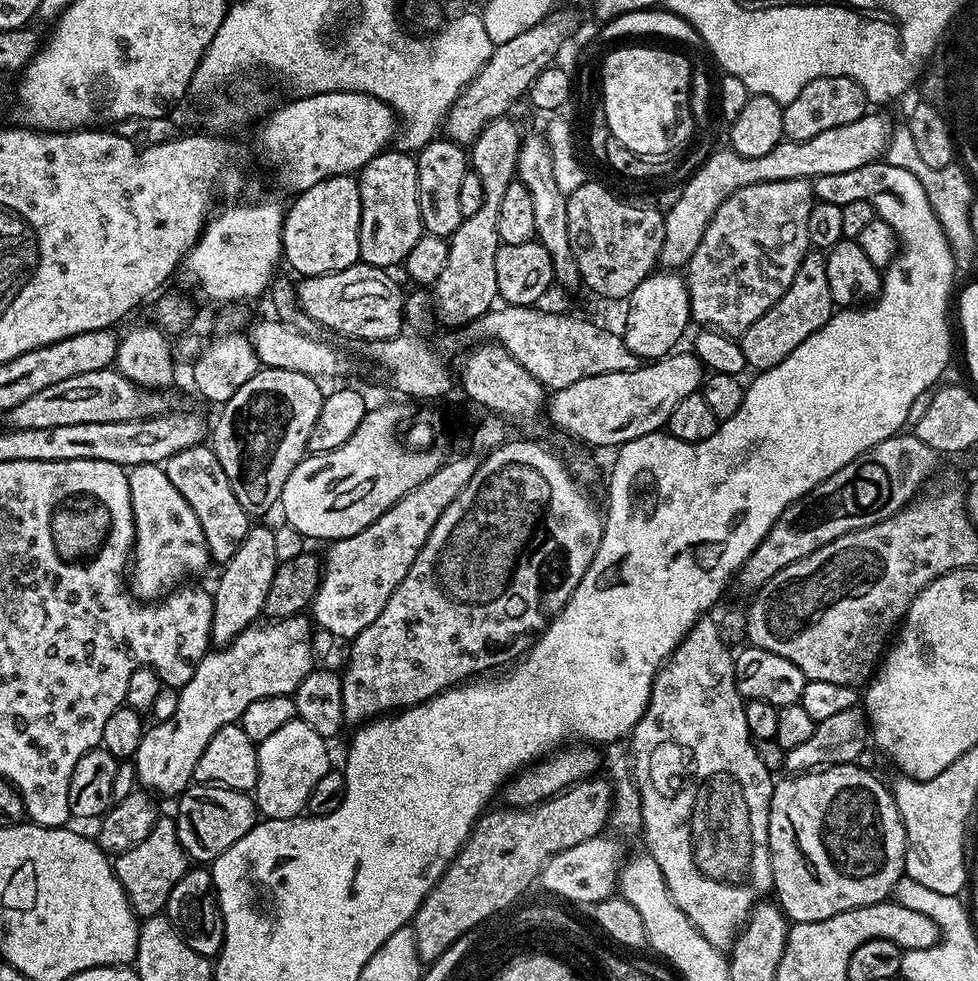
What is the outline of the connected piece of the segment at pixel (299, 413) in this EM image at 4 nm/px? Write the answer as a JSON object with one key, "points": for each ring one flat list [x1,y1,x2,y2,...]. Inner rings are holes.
{"points":[[261,367,219,409,220,417,217,418,216,425,213,428,211,425,210,428,210,447,218,462,222,462,226,478,230,478,230,490,234,490,234,498,238,498,242,510,246,510,249,517,256,518,279,505,286,478,294,474,308,452,310,430,314,430,314,422,318,422,318,414,322,411,326,395,325,389,320,389,320,384,317,377,307,376,298,370]]}

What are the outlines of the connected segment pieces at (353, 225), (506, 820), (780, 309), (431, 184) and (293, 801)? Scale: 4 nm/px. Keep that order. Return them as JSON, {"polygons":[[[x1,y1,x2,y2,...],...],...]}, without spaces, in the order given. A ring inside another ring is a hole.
{"polygons":[[[355,175,331,176,299,193,284,214,284,255,297,277,346,270,360,260,360,185]],[[600,779,581,780,531,808,485,811,473,826,462,851,441,874,430,894,426,894,410,921,421,961,436,960,445,947,462,938,462,934,493,919,492,876,504,876,504,900,515,905,515,900,531,884,537,883,550,857,570,846,578,846,578,842,586,842,586,838,601,835,609,827,612,786,607,779]],[[810,250,802,266,798,266,798,274,794,274,790,290,786,290,786,294,782,294,782,298,778,298,778,302,774,302,774,306,770,306,770,310,766,310,766,314,762,314,762,318,758,318,758,322,754,322,754,326,750,326,750,330,746,330,744,335,739,337,738,343,749,369,763,370,778,366,778,362,798,350,798,346,802,346,802,342,806,342,810,334,826,326,826,322,832,317,834,305,830,282,826,282,824,258,823,251]],[[435,138,418,152,415,162,423,231,430,236,450,238,458,230,462,219,458,193,462,191,462,178,470,170,469,153,465,145,454,140]],[[298,718,286,722,286,726,274,730,270,738,259,741,258,782,254,789,257,813,265,820,294,820,308,807,310,790,322,778,322,774,330,771,328,764,328,747,326,741,306,722]]]}

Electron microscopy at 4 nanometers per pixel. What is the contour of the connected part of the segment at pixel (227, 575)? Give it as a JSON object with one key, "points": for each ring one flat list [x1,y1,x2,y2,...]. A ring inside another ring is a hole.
{"points":[[266,526,249,527,234,557,223,565,222,574,212,592,211,643,215,647,224,647,242,630,251,627,257,616,259,619,279,563,275,553,274,530]]}

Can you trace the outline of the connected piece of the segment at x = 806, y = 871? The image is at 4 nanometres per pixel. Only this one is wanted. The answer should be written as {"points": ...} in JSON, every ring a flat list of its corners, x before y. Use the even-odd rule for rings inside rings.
{"points":[[859,763,839,764,829,768,817,768,814,772,785,775,785,780,775,781,770,806,768,807,768,849,772,859,772,887,774,900,785,917,792,922,822,922,822,918,834,918,834,914,842,914,846,910,854,910,858,906,870,906,880,900,889,899,901,876,905,875,904,855,908,849,908,839,900,811,893,798,889,785,884,785,876,776,871,776]]}

